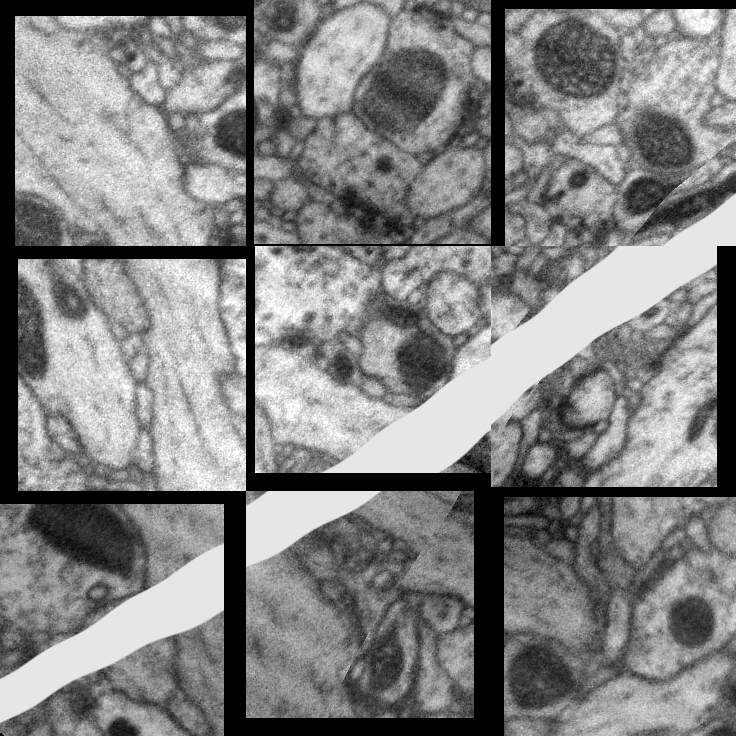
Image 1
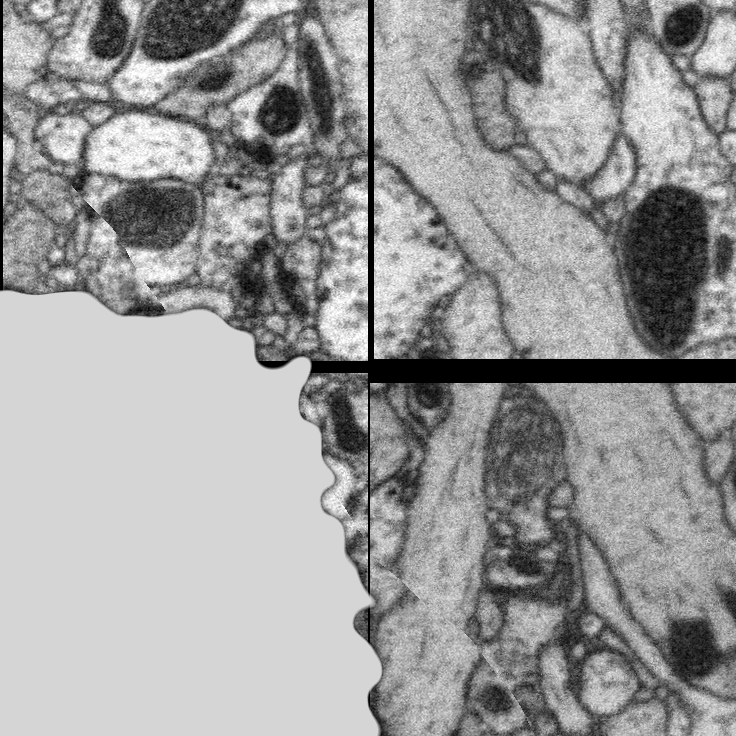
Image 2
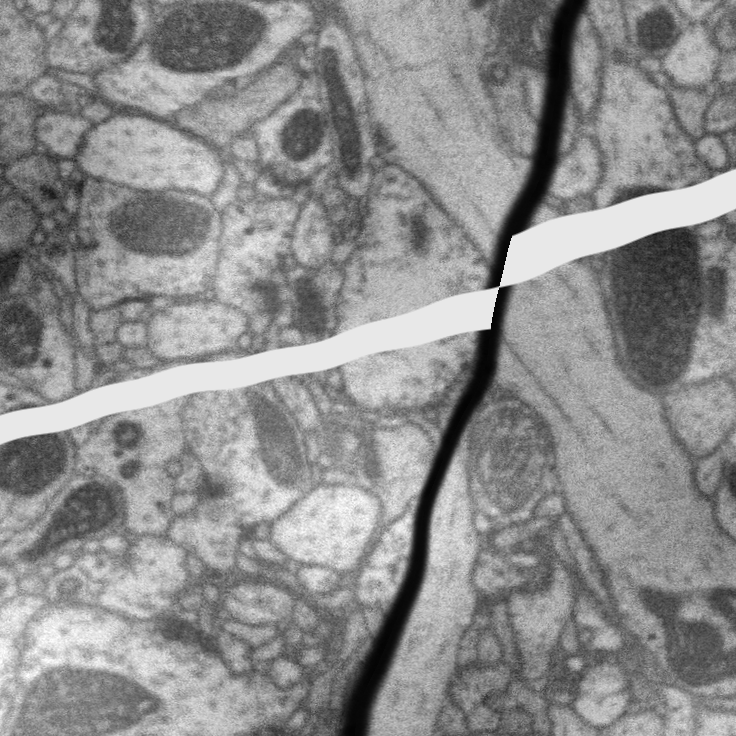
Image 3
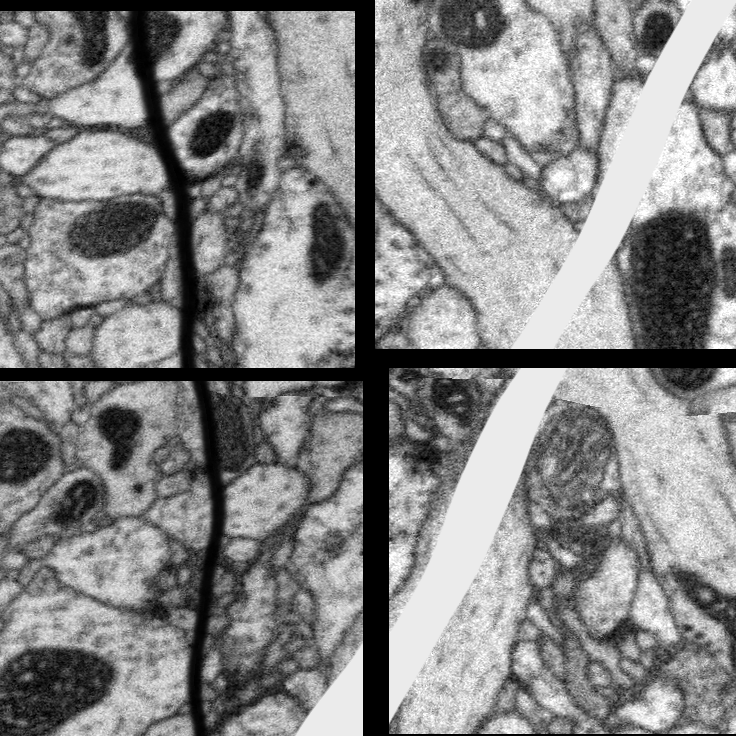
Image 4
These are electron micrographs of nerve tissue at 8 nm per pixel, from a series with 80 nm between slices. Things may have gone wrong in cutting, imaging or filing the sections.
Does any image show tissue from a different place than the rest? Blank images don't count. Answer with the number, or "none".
none

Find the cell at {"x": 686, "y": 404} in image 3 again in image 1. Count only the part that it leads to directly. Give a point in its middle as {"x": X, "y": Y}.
{"x": 143, "y": 671}

